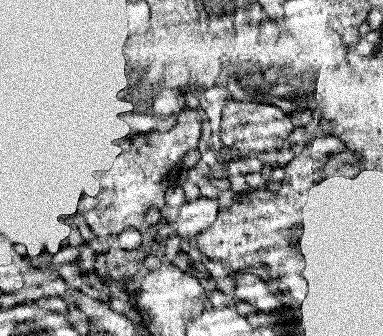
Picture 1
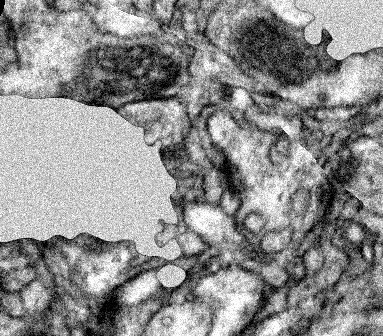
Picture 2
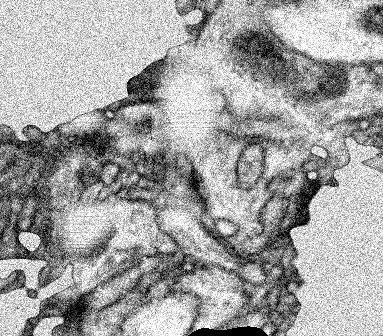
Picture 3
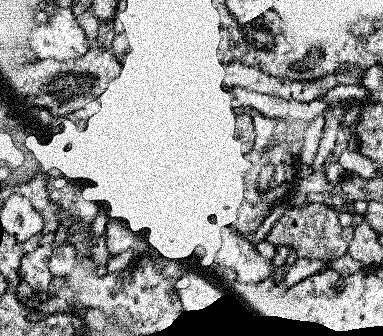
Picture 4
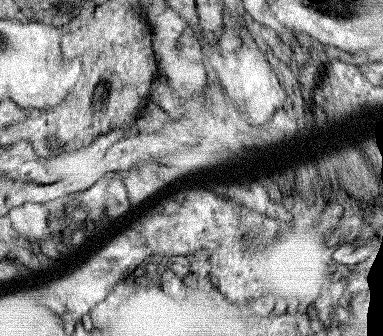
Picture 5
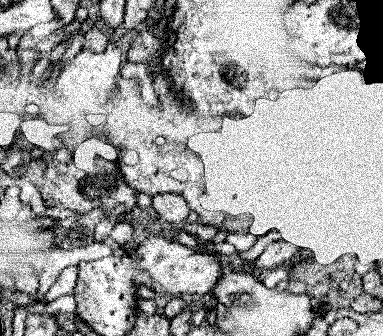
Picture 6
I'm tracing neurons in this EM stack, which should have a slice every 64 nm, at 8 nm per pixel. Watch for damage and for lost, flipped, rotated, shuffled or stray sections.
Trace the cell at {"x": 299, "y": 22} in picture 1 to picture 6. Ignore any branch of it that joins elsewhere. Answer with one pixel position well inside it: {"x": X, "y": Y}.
{"x": 85, "y": 77}

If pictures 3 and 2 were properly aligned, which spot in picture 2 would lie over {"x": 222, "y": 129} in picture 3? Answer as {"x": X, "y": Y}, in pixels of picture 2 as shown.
{"x": 251, "y": 119}

